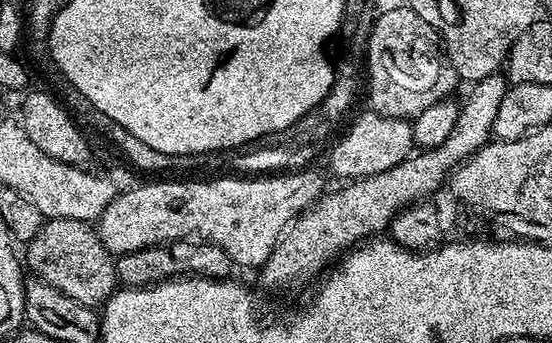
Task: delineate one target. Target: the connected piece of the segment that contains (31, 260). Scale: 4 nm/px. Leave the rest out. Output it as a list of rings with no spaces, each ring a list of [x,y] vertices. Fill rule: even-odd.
[[[60,218],[47,219],[42,229],[25,245],[24,264],[35,272],[41,283],[60,290],[68,298],[91,306],[105,305],[119,287],[115,257],[100,242],[97,231],[87,221]]]

